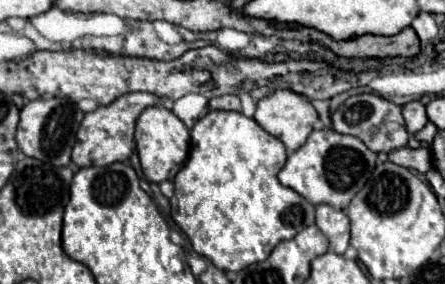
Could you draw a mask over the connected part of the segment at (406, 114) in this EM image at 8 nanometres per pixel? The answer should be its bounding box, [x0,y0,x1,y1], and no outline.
[403,102,427,134]

